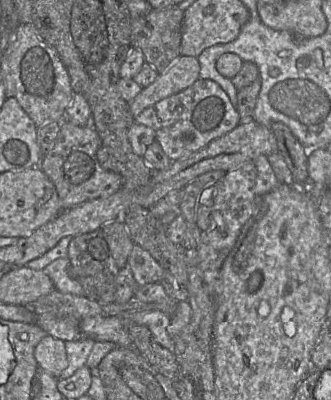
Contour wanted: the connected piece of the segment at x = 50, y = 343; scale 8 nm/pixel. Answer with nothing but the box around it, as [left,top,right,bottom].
[34,335,68,379]

